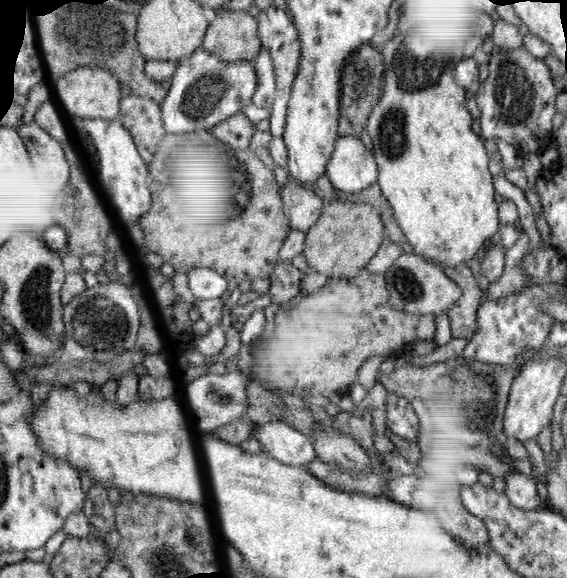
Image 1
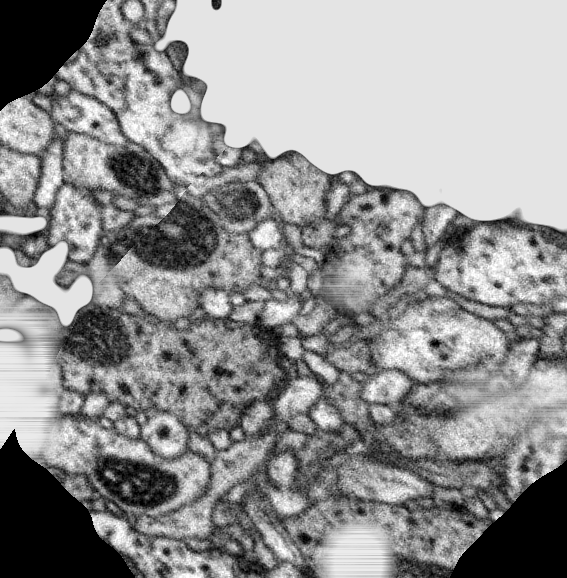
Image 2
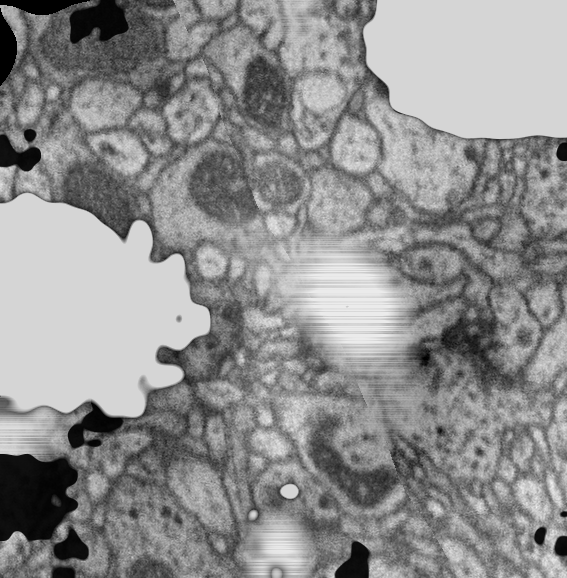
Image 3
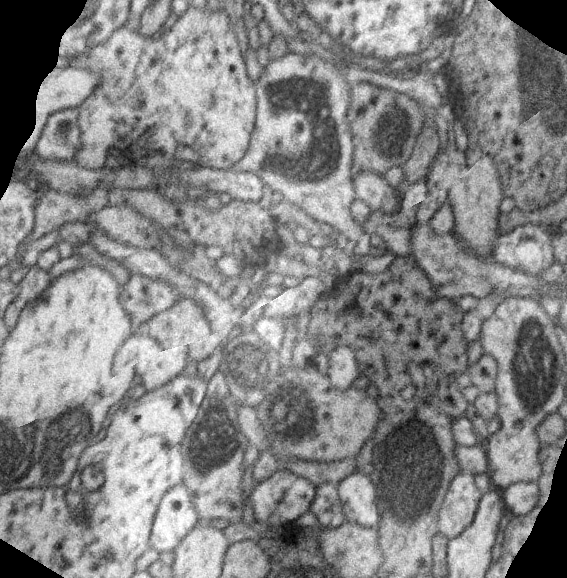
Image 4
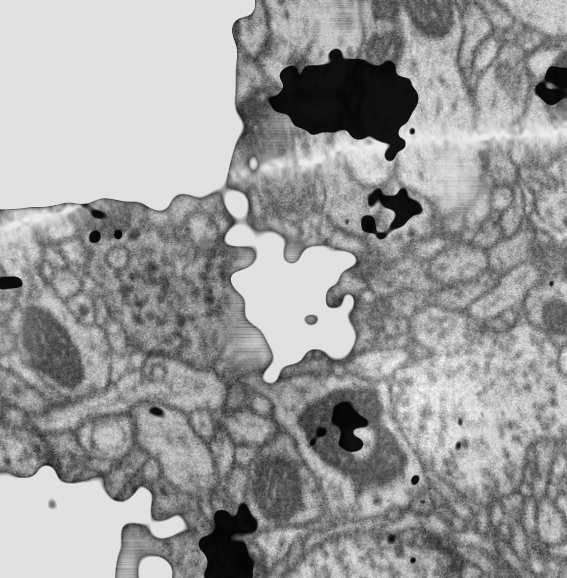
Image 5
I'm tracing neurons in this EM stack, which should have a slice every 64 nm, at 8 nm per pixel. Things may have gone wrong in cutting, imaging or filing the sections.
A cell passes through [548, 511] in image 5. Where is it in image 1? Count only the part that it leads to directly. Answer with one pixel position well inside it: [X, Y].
[522, 491]

